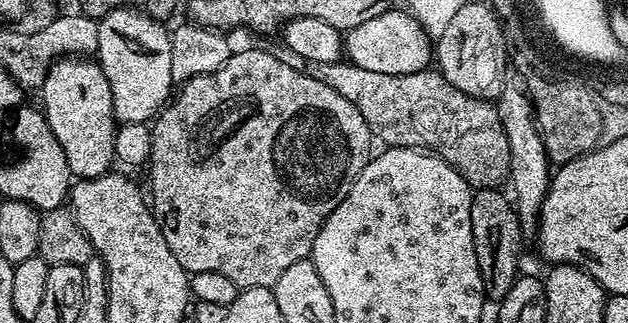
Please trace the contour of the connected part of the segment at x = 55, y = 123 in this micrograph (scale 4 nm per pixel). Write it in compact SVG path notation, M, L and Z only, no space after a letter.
M65 56L55 61L47 70L41 95L41 112L57 143L61 143L61 151L65 151L72 178L100 177L112 172L116 164L117 122L113 111L113 91L109 91L109 79L105 79L105 71L98 60L86 56Z

